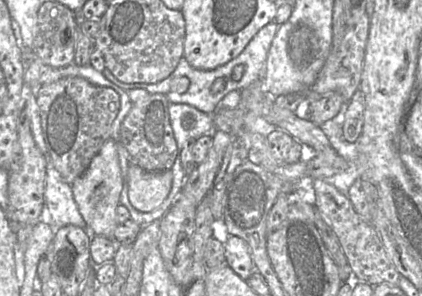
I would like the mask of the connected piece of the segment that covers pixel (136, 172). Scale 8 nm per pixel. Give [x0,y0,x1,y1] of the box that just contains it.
[128,165,172,212]

